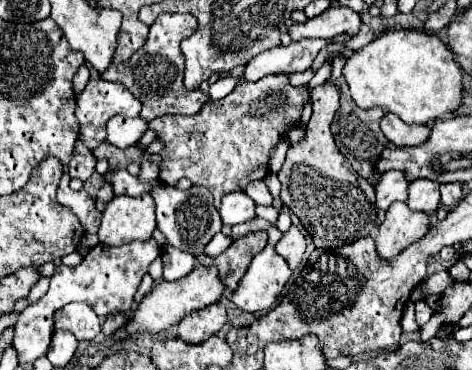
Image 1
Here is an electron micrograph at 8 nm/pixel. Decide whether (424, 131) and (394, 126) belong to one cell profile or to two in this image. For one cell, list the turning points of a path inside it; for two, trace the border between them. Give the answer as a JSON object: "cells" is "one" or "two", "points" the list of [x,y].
{"cells":"one","points":[[409,136]]}

